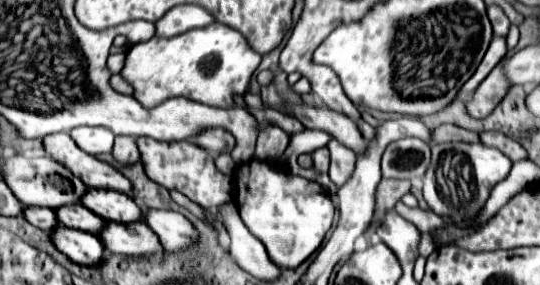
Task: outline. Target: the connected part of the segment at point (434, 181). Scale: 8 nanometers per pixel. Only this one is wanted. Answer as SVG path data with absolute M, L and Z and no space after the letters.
M439 143L431 145L431 153L433 161L423 177L423 197L437 215L449 215L457 221L475 217L487 201L491 187L505 179L511 169L509 157L505 157L499 149L487 147L483 143Z

